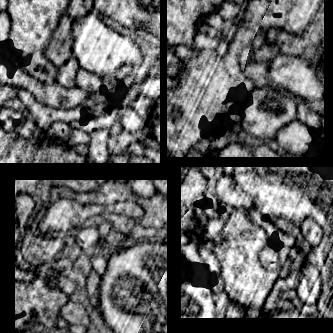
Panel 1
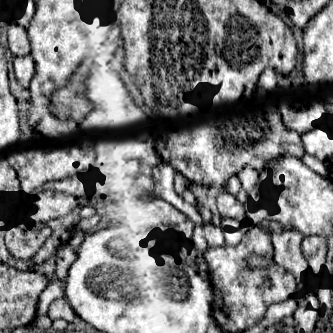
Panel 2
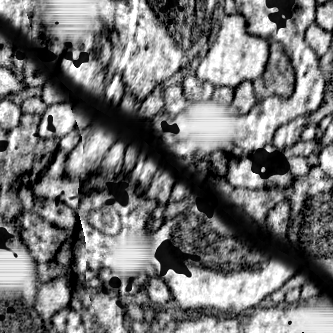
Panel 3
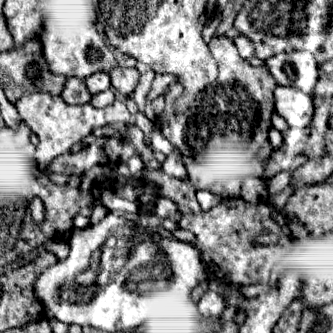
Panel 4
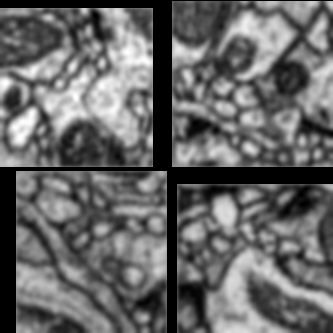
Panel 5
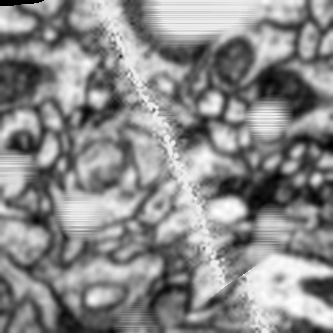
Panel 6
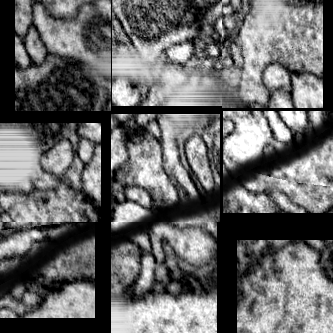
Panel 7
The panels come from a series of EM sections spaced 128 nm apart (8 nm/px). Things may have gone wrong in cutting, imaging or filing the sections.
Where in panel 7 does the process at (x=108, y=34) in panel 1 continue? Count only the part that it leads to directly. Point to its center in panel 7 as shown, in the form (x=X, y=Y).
(x=98, y=35)

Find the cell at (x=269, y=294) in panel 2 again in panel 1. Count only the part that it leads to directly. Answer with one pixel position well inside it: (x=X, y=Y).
(x=237, y=247)

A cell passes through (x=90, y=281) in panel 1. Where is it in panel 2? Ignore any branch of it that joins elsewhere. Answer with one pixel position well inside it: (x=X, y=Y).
(x=65, y=256)

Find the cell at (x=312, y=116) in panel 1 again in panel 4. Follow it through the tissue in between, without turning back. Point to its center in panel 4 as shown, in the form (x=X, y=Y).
(x=324, y=88)

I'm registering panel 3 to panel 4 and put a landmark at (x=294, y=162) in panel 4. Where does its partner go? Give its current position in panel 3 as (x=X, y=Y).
(x=62, y=183)

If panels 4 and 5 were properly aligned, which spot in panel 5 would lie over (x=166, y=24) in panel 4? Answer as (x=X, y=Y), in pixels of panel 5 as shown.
(x=136, y=42)

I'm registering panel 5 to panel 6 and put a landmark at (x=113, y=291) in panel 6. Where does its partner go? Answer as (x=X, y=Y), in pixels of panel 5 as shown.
(x=140, y=263)

